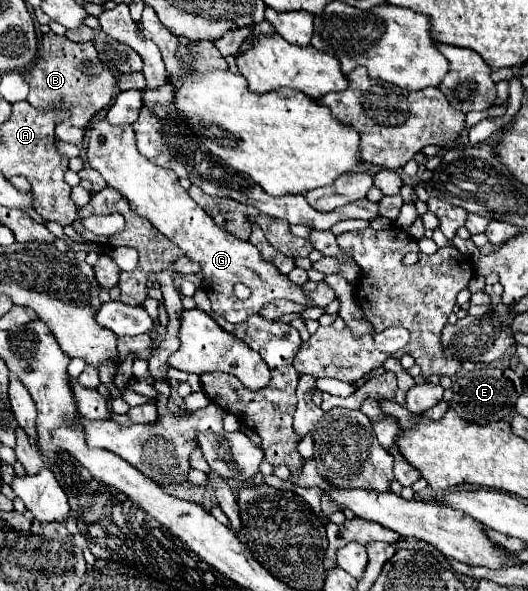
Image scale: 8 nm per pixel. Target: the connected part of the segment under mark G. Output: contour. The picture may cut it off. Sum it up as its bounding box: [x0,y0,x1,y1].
[87,120,311,322]

